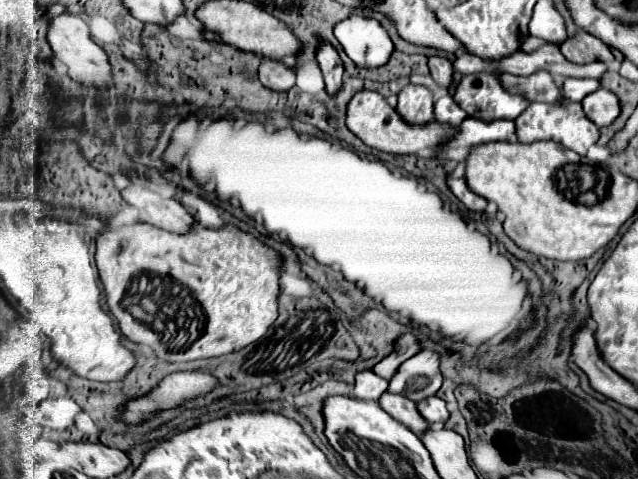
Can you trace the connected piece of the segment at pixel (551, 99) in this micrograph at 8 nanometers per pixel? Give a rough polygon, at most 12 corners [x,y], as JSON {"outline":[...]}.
{"outline":[[547,71],[503,73],[503,87],[531,103],[563,103]]}

